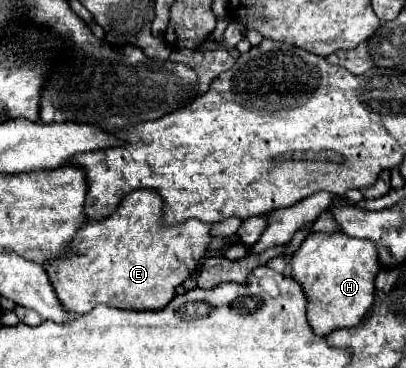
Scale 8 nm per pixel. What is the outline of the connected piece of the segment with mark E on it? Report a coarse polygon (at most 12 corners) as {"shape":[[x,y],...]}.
{"shape":[[135,190],[47,262],[73,314],[159,310],[197,278],[211,224]]}

